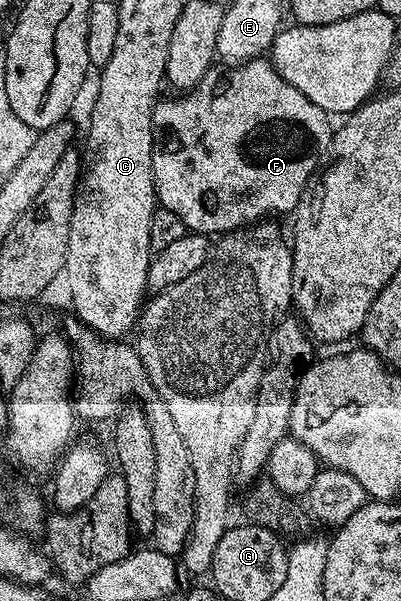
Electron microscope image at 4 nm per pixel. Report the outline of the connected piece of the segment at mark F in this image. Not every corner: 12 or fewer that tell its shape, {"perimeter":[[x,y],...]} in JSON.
{"perimeter":[[269,59],[154,105],[154,194],[187,230],[302,200],[331,117]]}

